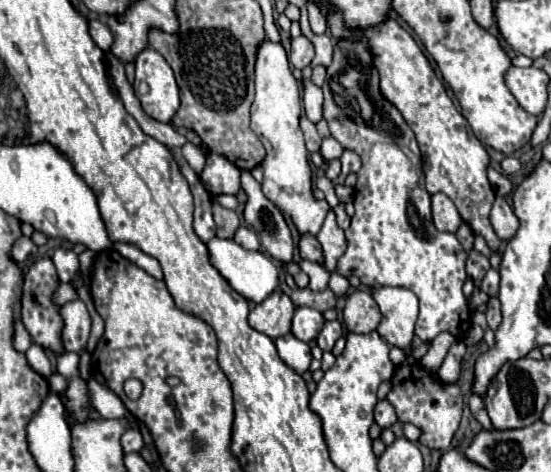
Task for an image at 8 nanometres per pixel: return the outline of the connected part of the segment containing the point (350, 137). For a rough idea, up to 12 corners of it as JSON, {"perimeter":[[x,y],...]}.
{"perimeter":[[365,40],[321,88],[363,160],[337,272],[419,298],[415,336],[461,340],[467,254],[433,226],[421,150]]}

